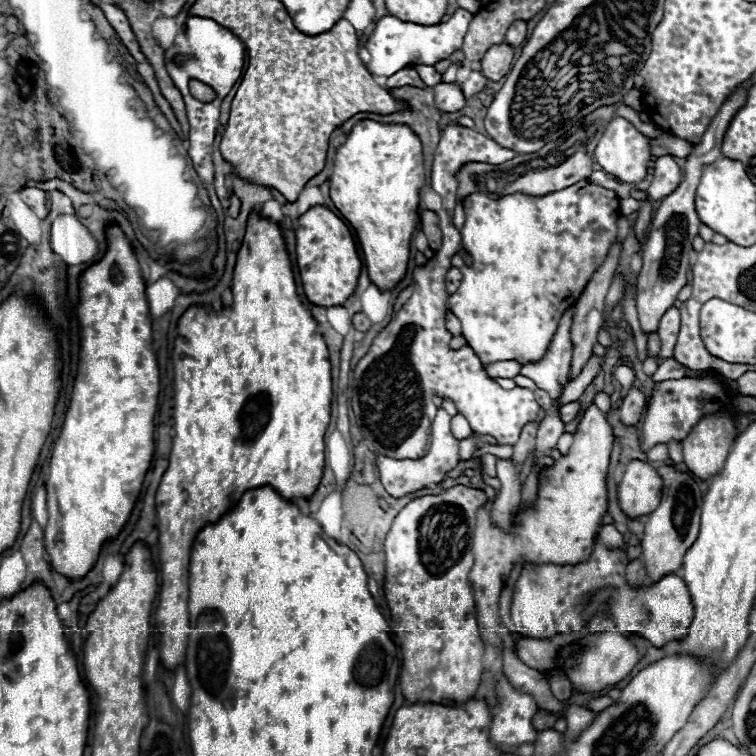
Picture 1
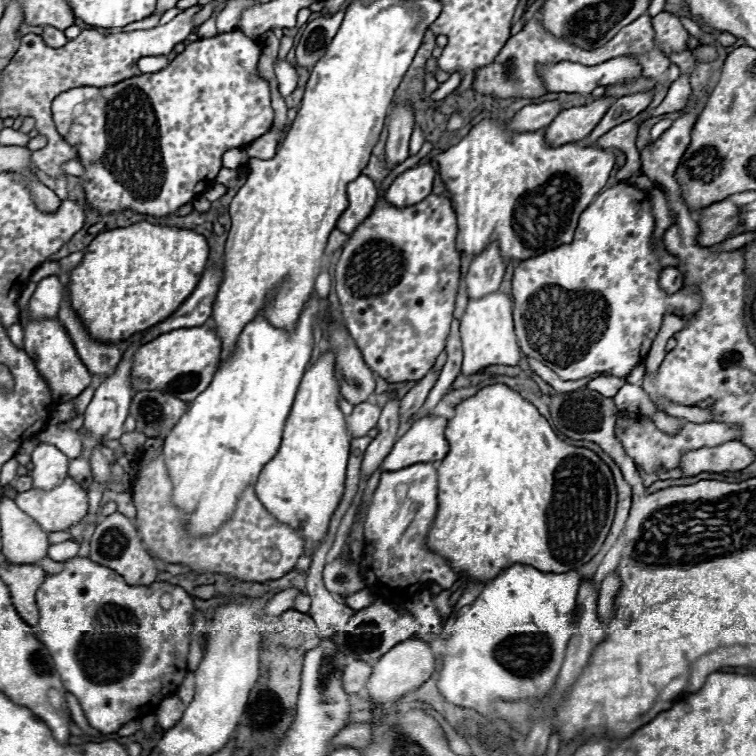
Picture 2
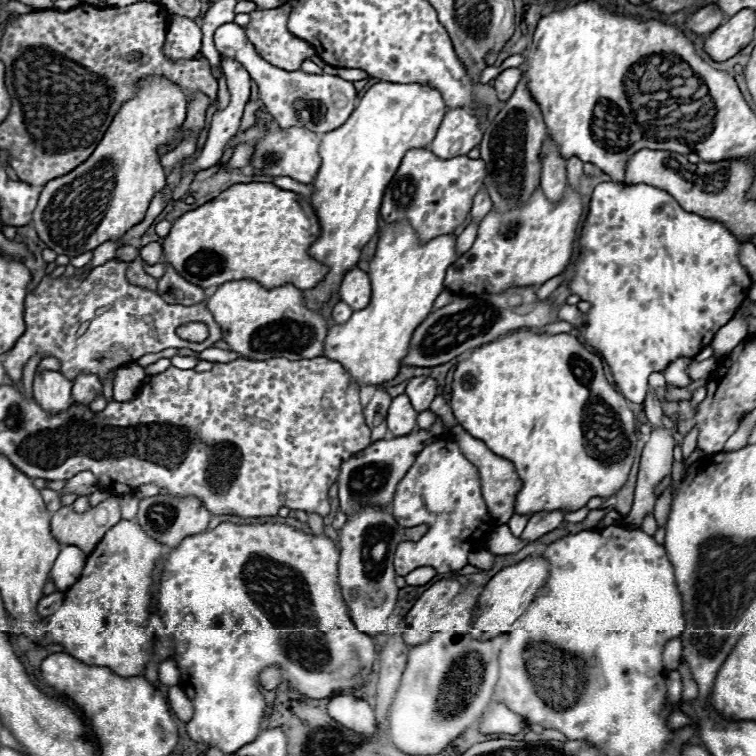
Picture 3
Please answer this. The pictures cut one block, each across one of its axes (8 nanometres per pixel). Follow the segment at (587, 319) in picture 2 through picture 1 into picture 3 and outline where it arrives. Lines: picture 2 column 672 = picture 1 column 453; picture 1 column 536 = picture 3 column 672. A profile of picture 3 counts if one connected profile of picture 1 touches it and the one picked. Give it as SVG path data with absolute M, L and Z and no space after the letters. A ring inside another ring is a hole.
M602 182L596 186L592 200L590 200L588 218L580 232L580 256L574 266L574 278L570 282L570 290L572 290L572 294L578 294L582 300L592 304L592 308L586 312L588 324L584 330L584 342L588 346L592 346L606 360L620 394L628 402L644 404L644 398L648 392L648 376L652 372L662 372L672 360L676 360L680 356L696 356L702 348L706 348L712 342L714 334L734 318L736 310L746 300L748 290L752 286L752 278L746 274L746 270L742 268L742 264L738 260L738 250L740 250L740 242L736 240L736 236L730 230L724 228L724 224L702 218L692 212L686 212L668 192L664 192L660 188L646 186L646 184L628 186L628 184L620 184L620 182Z

